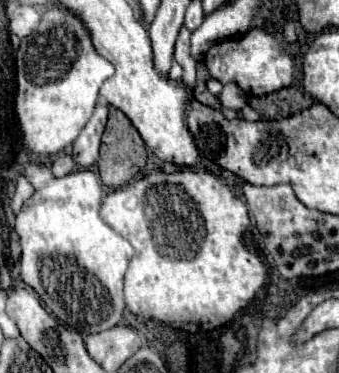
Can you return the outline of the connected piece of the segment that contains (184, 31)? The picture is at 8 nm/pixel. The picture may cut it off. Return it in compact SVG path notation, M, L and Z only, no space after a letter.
M183 25L181 31L179 31L179 37L177 37L177 43L175 43L175 61L183 67L183 83L193 89L195 87L195 67L197 67L197 61L191 57L191 51L189 51L189 39L191 39L191 31Z

